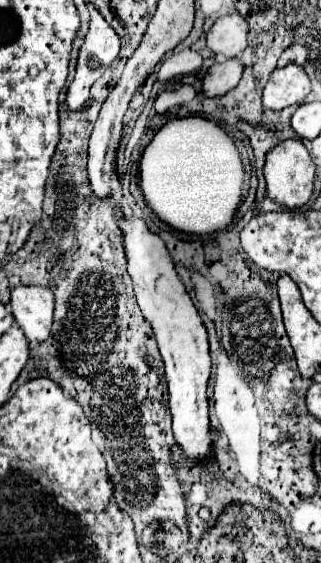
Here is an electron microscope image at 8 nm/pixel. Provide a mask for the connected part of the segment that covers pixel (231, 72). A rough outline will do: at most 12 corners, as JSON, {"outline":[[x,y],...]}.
{"outline":[[240,60],[212,64],[202,94],[222,96],[240,82]]}

